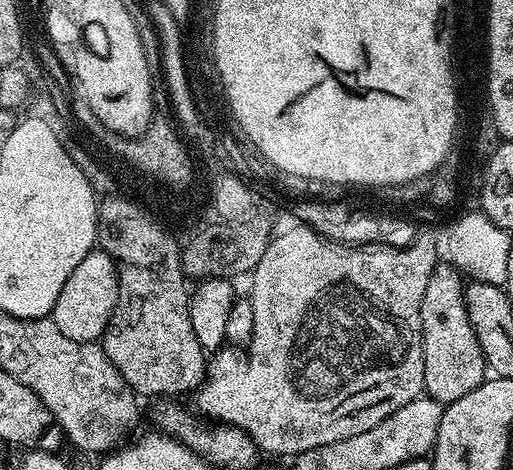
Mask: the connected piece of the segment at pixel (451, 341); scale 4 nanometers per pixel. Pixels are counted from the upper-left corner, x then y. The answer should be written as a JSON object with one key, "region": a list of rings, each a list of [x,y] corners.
{"region":[[[450,262],[435,265],[429,274],[429,286],[425,286],[425,298],[421,298],[421,330],[425,354],[424,393],[444,406],[465,398],[469,390],[482,384],[489,369],[481,346],[477,342],[475,327],[469,322],[467,307],[463,301],[464,277]]]}

